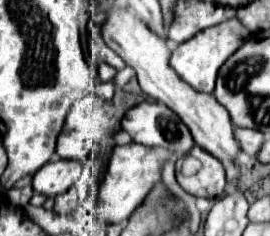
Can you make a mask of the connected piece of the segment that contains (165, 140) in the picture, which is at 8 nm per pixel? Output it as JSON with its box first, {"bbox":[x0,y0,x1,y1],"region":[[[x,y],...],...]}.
{"bbox":[121,102,195,156],"region":[[[139,102],[129,108],[121,120],[121,128],[133,142],[163,146],[177,156],[187,154],[195,146],[189,128],[161,102]]]}

